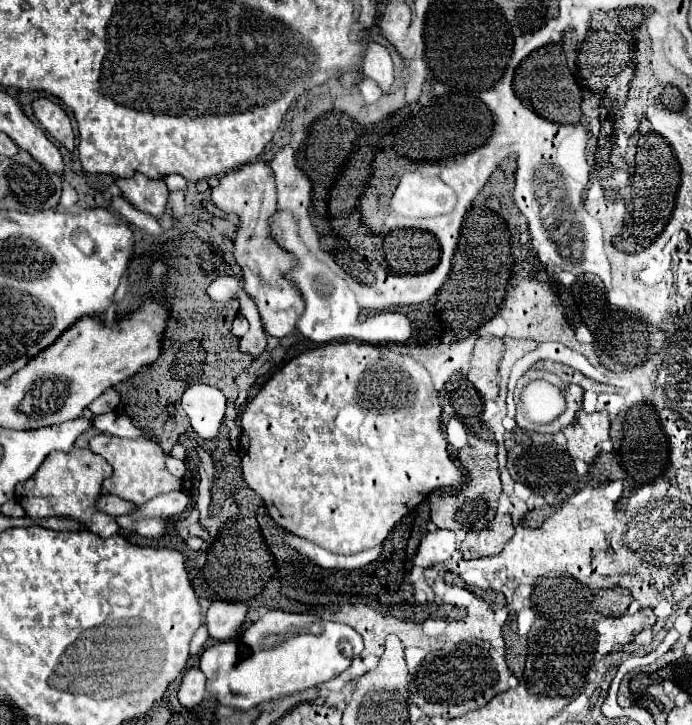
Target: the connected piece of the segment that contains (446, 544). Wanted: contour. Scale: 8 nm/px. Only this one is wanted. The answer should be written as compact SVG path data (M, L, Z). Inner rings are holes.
M431 530L419 544L419 552L413 560L415 566L429 568L433 564L445 562L455 550L455 532L451 530Z

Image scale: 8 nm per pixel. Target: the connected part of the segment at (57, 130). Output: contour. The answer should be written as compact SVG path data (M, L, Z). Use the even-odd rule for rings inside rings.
M47 98L35 100L33 110L35 110L35 116L41 122L41 126L71 152L75 136L73 136L73 128L71 128L71 120L69 120L67 112L59 104L55 104Z

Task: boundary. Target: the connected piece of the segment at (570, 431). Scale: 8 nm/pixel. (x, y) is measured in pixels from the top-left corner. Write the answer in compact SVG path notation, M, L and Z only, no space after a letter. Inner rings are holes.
M579 410L575 414L575 422L563 428L563 434L567 438L569 456L591 464L601 452L601 444L609 438L609 416L607 412L587 414Z

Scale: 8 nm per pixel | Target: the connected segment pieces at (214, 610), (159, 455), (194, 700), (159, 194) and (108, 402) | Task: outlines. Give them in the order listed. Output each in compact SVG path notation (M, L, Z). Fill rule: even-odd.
M215 600L207 612L209 636L215 640L233 640L239 636L239 628L245 622L248 607L241 602L223 602Z
M99 434L89 442L89 448L95 454L103 456L113 466L113 476L103 482L103 490L107 490L107 492L111 492L111 494L115 494L115 496L119 496L127 502L133 502L135 506L149 502L157 494L175 490L175 482L181 482L179 478L175 478L167 470L167 466L165 466L167 454L157 444L153 444L151 440L117 438L117 436L111 436L111 434Z
M197 666L195 668L189 668L183 674L177 698L187 708L197 706L205 698L205 674Z
M133 174L131 178L115 178L119 196L123 196L137 210L161 218L167 210L169 188L163 180L151 180L143 174Z
M111 388L111 390L105 390L95 402L91 402L91 406L88 406L88 408L94 415L105 414L105 412L111 412L111 410L117 408L119 398L121 398L119 392Z

